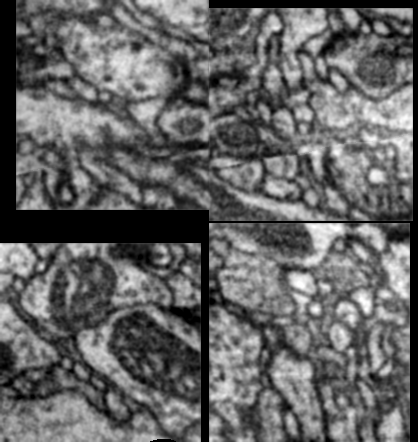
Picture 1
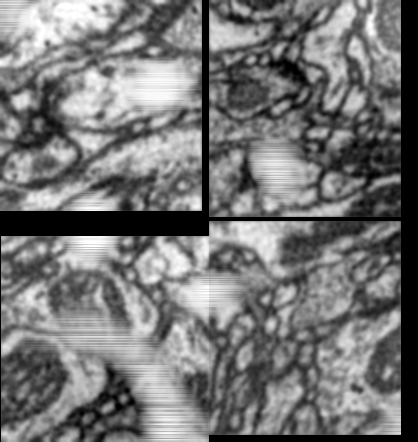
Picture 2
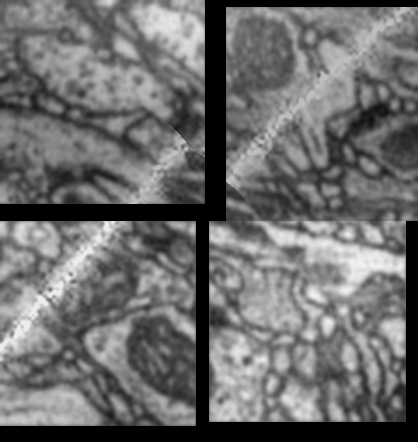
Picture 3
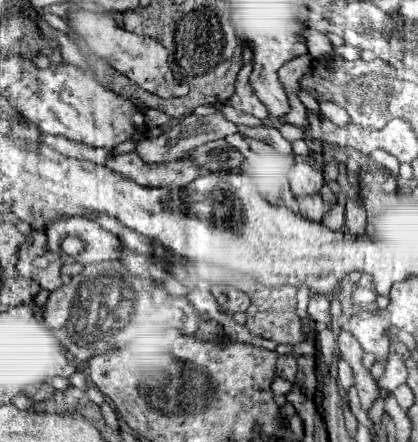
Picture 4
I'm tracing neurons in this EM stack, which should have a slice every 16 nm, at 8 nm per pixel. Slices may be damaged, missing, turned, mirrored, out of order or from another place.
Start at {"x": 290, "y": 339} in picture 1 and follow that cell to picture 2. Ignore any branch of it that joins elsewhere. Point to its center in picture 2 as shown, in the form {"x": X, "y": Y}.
{"x": 285, "y": 354}

